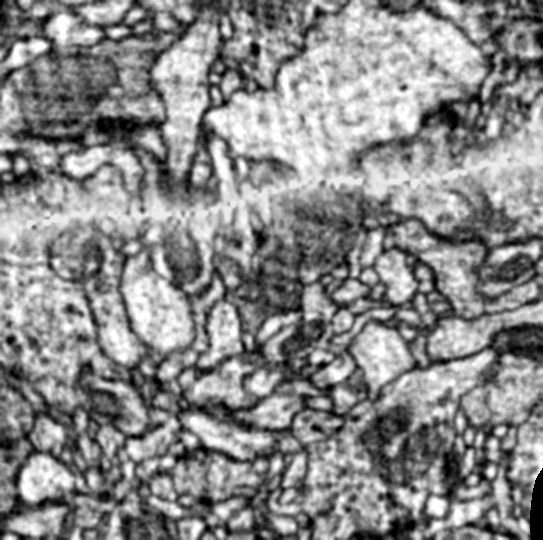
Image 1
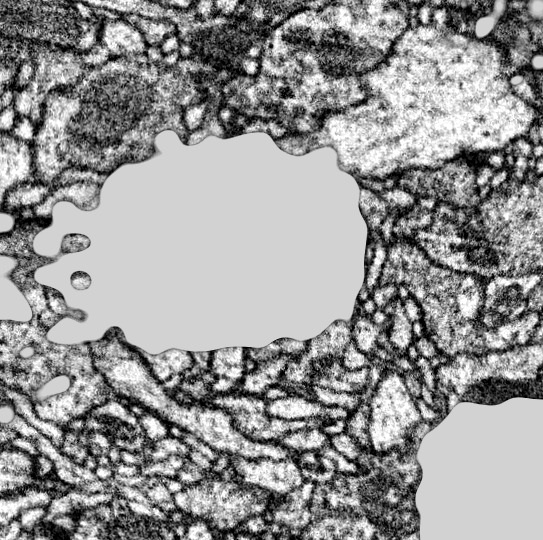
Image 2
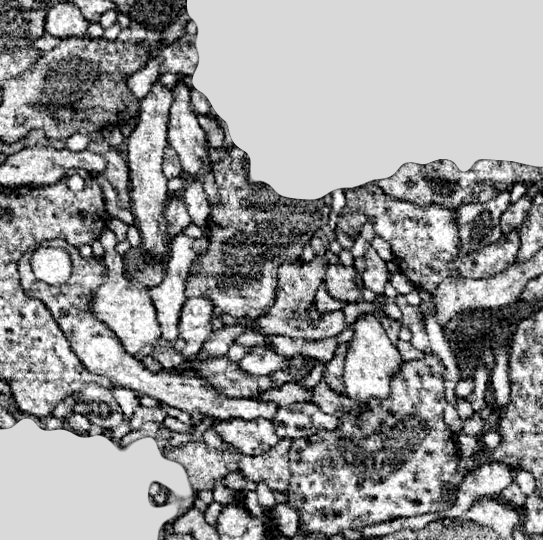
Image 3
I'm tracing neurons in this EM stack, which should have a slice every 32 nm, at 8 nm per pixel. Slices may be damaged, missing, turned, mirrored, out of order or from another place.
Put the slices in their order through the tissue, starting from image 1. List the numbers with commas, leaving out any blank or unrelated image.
1, 2, 3

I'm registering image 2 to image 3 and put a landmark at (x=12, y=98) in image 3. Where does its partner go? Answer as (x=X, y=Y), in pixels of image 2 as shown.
(x=58, y=117)

